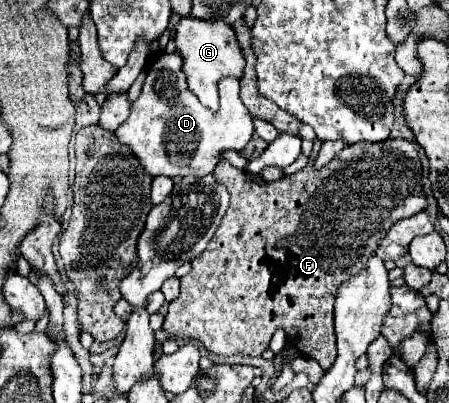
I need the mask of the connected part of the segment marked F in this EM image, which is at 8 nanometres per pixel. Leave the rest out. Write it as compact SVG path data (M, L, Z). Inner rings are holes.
M386 139L380 143L358 143L358 145L346 145L346 149L342 149L342 153L338 153L328 165L324 165L322 169L314 169L310 163L308 167L292 173L292 175L284 175L278 181L272 183L264 183L258 185L254 181L250 181L246 177L244 171L232 167L230 163L220 163L214 169L214 177L218 183L226 185L226 189L230 191L230 207L218 227L218 231L214 233L214 237L210 239L208 247L204 249L202 255L198 255L192 261L192 271L180 279L180 297L176 301L170 303L168 307L168 315L164 319L164 331L170 337L178 337L178 339L192 339L192 341L200 341L210 353L214 355L234 355L234 353L242 353L248 357L258 357L262 355L264 349L268 349L270 337L274 335L276 329L284 329L291 344L304 353L306 357L314 359L320 363L322 369L330 369L334 359L336 359L336 335L334 335L334 293L338 291L338 285L342 285L342 281L346 281L346 277L352 277L354 271L362 271L362 265L368 261L370 255L374 255L374 251L378 249L382 237L386 237L386 233L390 231L390 227L406 217L412 217L414 213L426 211L428 201L426 195L422 191L422 163L418 159L418 149L412 141L406 139ZM278 243L286 243L288 249L280 249L280 253L272 255L272 249Z

